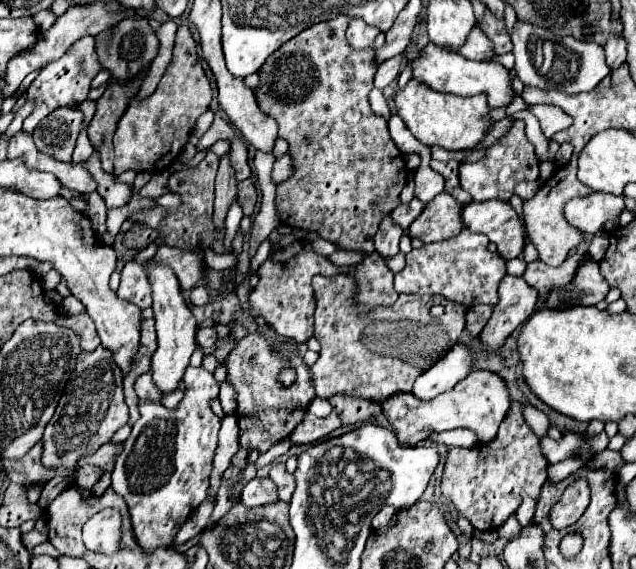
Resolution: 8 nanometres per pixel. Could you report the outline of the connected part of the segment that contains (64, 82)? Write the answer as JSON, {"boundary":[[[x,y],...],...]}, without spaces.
{"boundary":[[[84,37],[82,41],[76,41],[68,53],[52,63],[48,63],[40,75],[32,81],[32,85],[28,87],[26,91],[26,101],[32,101],[34,103],[34,109],[32,113],[24,119],[24,127],[22,131],[24,133],[32,133],[36,129],[36,125],[46,117],[50,115],[54,109],[58,107],[72,107],[76,109],[82,101],[88,99],[88,93],[90,93],[90,83],[92,79],[96,77],[96,73],[102,69],[100,61],[98,61],[98,55],[94,51],[94,37]]]}

